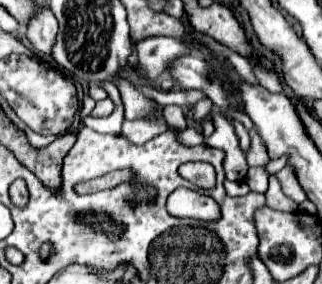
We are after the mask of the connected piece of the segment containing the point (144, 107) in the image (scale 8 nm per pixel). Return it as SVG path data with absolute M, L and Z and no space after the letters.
M123 76L117 78L117 88L123 96L123 104L125 104L125 118L133 120L133 118L147 118L147 114L155 108L155 102L145 98L135 86L131 86Z

